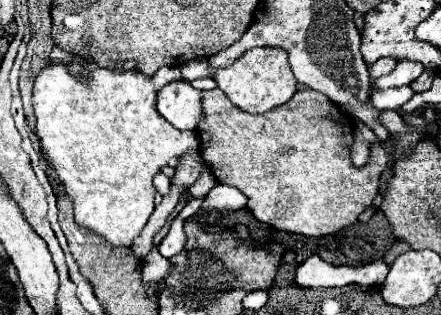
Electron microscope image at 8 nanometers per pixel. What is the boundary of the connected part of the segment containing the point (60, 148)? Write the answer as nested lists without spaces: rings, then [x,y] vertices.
[[[48,63],[40,75],[36,77],[36,83],[34,83],[34,89],[32,89],[32,103],[34,103],[34,115],[36,115],[36,137],[40,139],[40,147],[44,151],[44,157],[48,159],[48,163],[52,163],[54,171],[58,173],[58,179],[60,183],[64,185],[64,193],[66,197],[72,199],[74,203],[74,219],[78,225],[82,225],[84,229],[104,237],[112,247],[130,247],[134,237],[140,235],[140,229],[144,229],[144,225],[148,223],[148,217],[152,215],[154,211],[154,195],[156,195],[156,189],[152,185],[152,179],[158,171],[162,171],[162,167],[168,165],[168,161],[172,157],[182,157],[194,149],[200,147],[200,139],[196,137],[194,131],[180,131],[180,129],[174,129],[158,111],[156,111],[156,93],[160,89],[160,83],[156,81],[156,75],[154,77],[146,77],[144,73],[138,73],[136,69],[130,69],[130,71],[116,71],[116,69],[110,69],[110,67],[90,67],[86,75],[76,75],[68,63]]]

